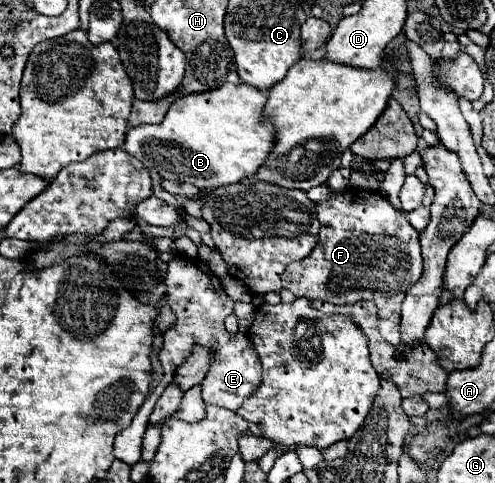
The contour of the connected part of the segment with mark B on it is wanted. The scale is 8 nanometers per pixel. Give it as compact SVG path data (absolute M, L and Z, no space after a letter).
M224 83L222 87L204 93L188 93L178 101L174 101L174 105L170 105L162 123L132 127L126 133L122 149L134 155L138 161L142 161L146 169L158 171L162 179L174 179L174 181L178 179L184 183L192 183L200 189L216 189L222 185L238 183L244 177L250 177L250 173L254 173L262 165L262 161L272 149L274 141L272 125L260 123L264 105L266 105L266 95L260 89L254 89L246 83L240 85Z

